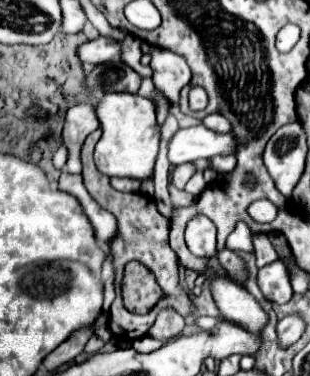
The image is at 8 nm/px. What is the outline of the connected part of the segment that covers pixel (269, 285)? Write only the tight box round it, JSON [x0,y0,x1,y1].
[257,261,293,305]

